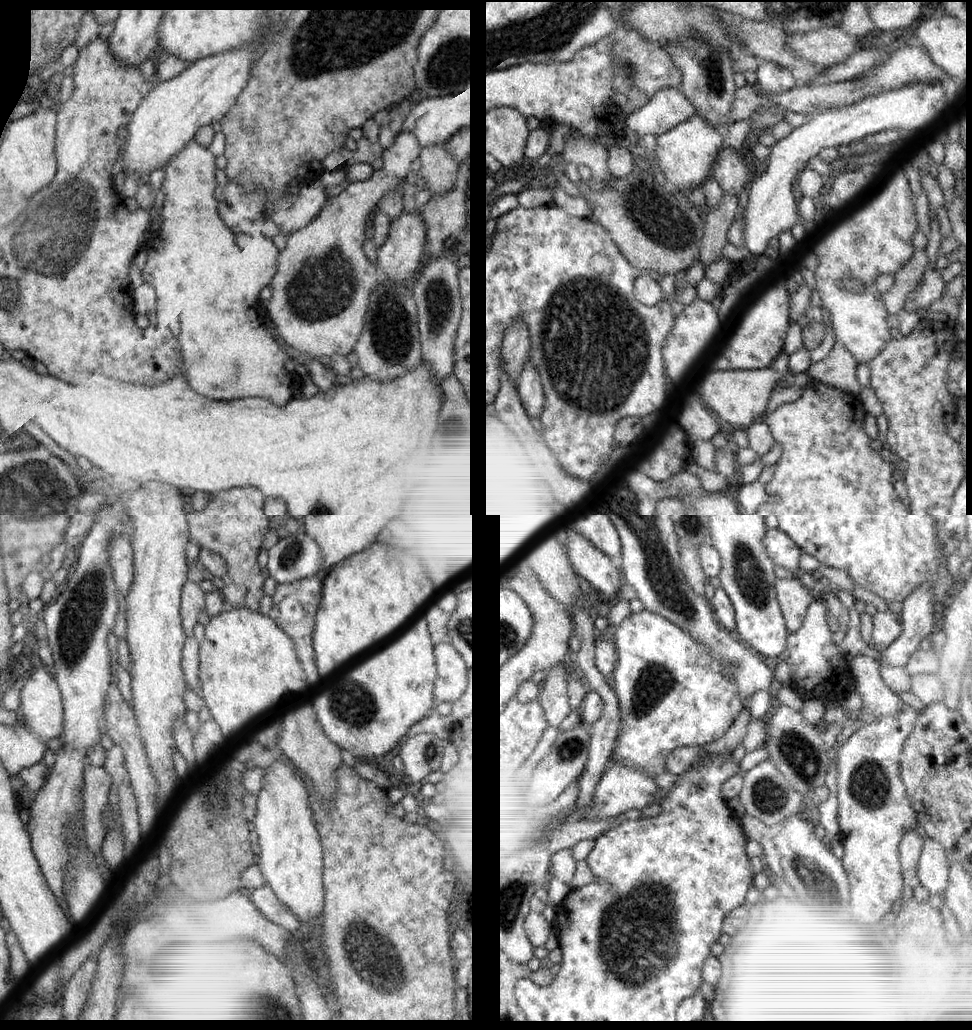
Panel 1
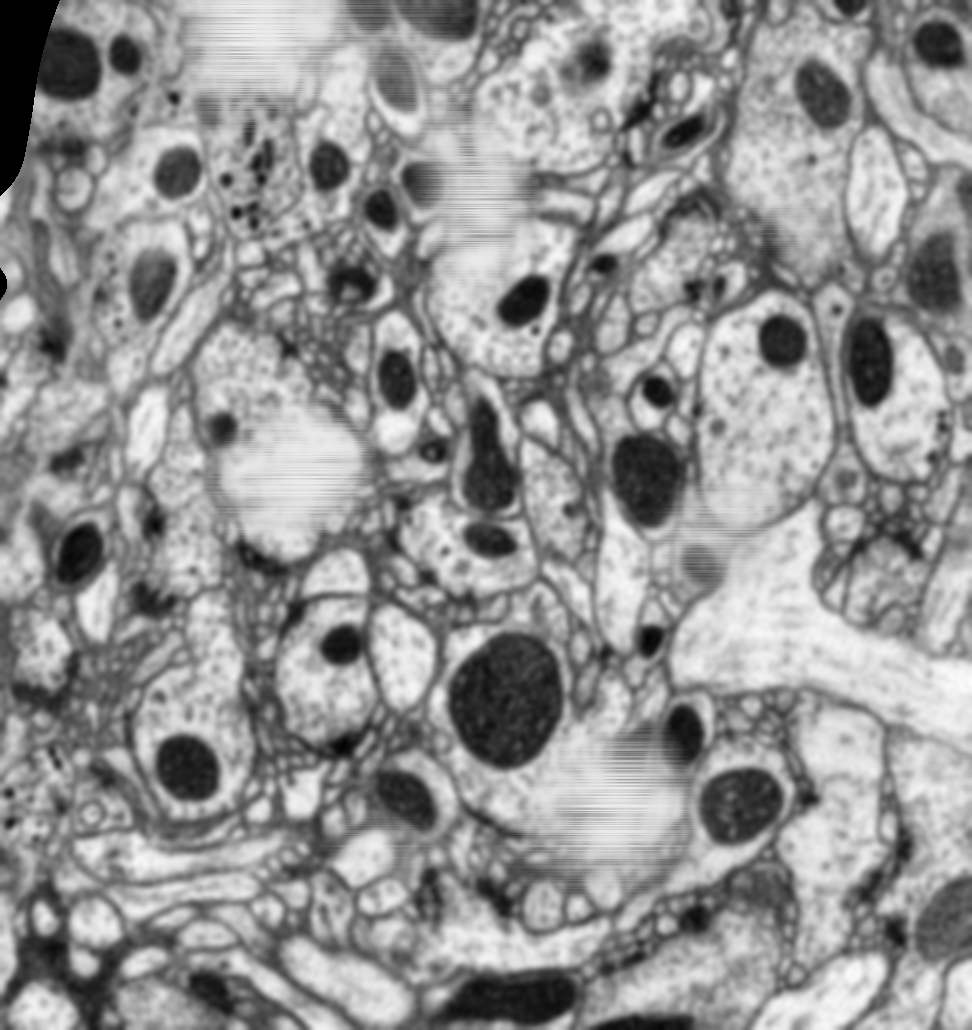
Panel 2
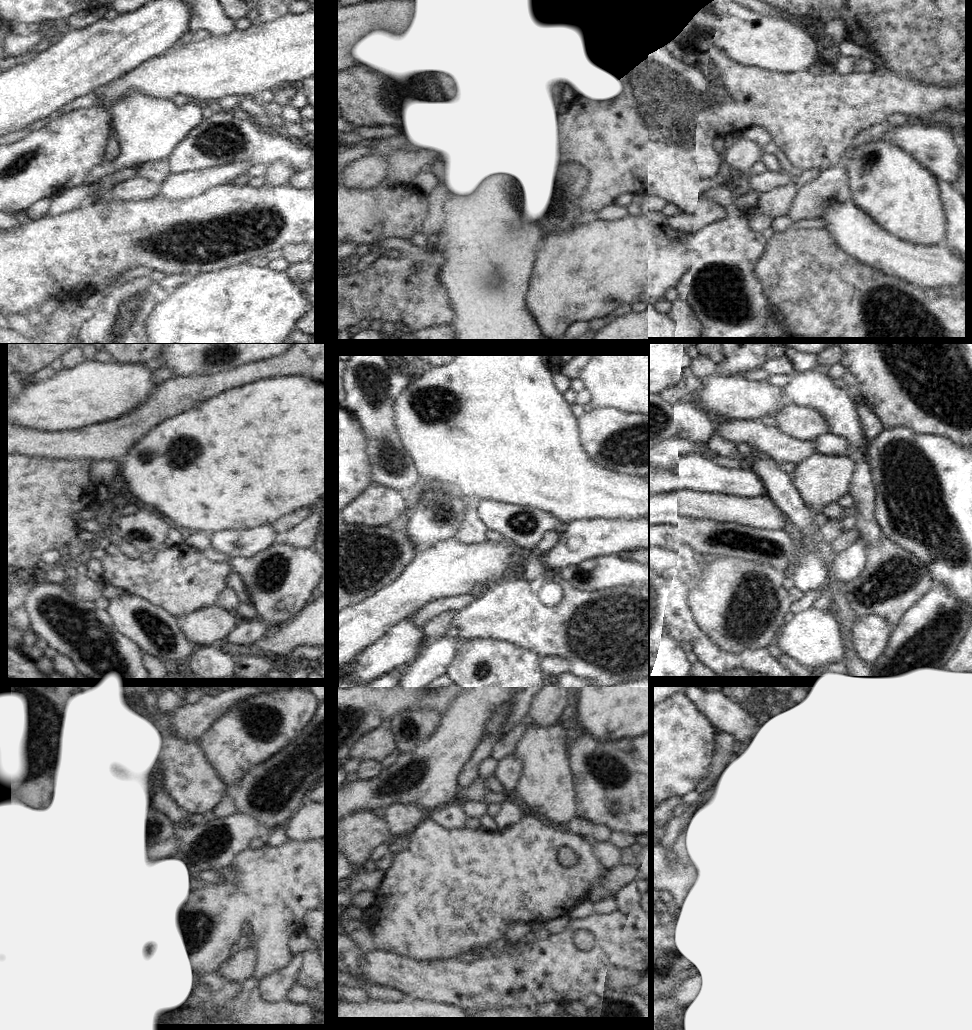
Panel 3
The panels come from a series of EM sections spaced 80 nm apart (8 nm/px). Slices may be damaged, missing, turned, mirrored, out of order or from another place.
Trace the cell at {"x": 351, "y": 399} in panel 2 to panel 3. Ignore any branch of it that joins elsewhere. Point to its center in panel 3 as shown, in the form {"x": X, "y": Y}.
{"x": 401, "y": 819}

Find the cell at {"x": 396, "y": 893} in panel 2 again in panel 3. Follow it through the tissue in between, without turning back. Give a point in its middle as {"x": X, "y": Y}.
{"x": 869, "y": 634}

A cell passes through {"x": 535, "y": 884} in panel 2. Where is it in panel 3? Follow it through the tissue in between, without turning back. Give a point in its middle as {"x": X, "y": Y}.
{"x": 821, "y": 480}

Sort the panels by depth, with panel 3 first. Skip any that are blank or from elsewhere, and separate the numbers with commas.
3, 1, 2

